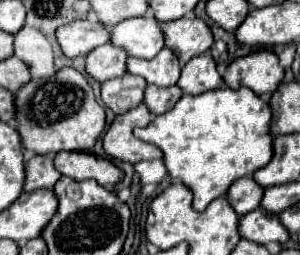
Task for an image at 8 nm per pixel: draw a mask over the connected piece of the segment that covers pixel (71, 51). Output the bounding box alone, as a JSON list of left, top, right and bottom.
[56,19,110,57]

